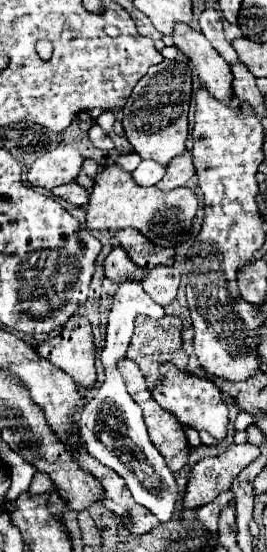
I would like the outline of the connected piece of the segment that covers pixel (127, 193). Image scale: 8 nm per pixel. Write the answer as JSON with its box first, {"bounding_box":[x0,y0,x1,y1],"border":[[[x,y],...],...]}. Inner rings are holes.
{"bounding_box":[86,165,198,247],"border":[[[110,165],[98,173],[86,211],[88,229],[116,231],[132,227],[160,247],[178,247],[188,239],[192,219],[198,211],[198,197],[190,187],[180,187],[174,191],[160,191],[158,187],[140,187],[136,185],[136,181],[132,181],[132,175],[128,171],[118,165]]]}

